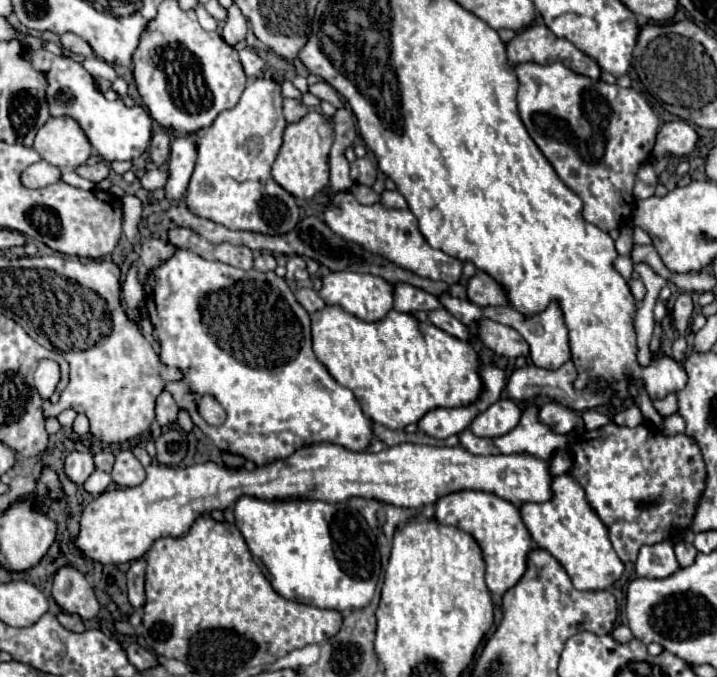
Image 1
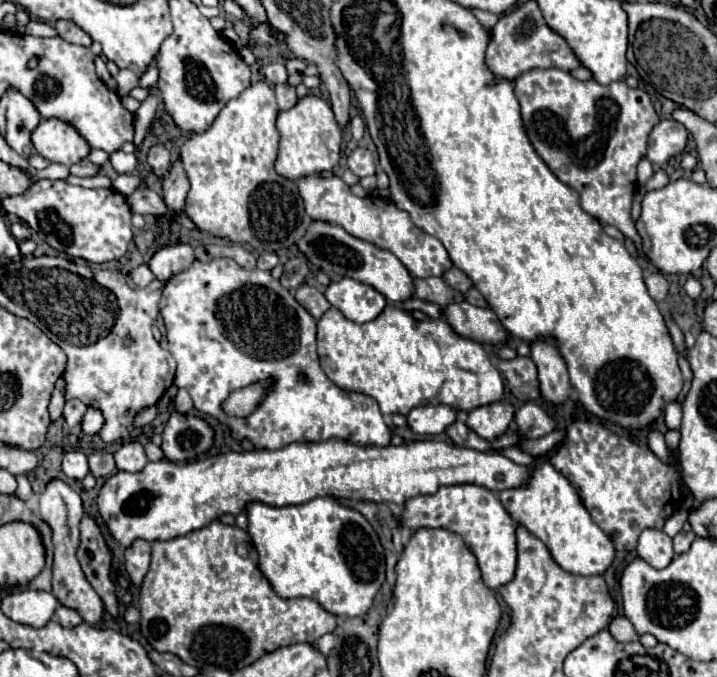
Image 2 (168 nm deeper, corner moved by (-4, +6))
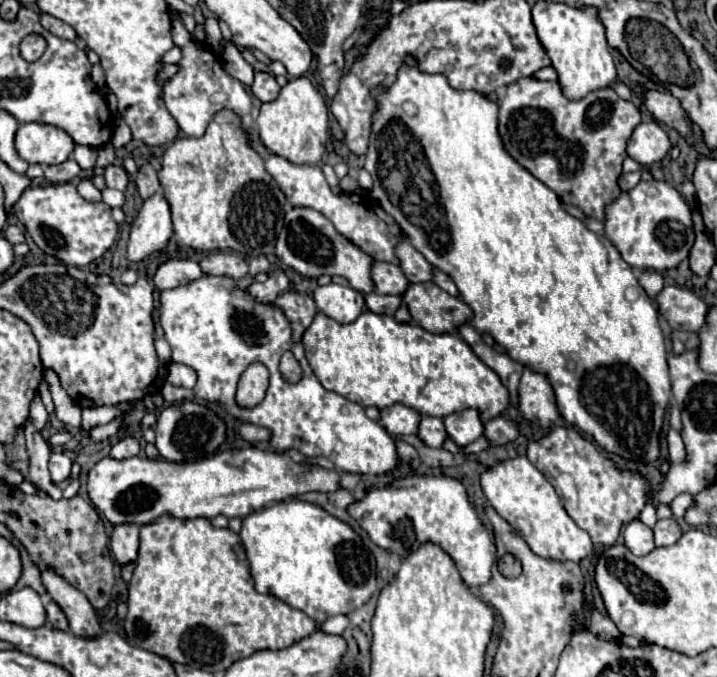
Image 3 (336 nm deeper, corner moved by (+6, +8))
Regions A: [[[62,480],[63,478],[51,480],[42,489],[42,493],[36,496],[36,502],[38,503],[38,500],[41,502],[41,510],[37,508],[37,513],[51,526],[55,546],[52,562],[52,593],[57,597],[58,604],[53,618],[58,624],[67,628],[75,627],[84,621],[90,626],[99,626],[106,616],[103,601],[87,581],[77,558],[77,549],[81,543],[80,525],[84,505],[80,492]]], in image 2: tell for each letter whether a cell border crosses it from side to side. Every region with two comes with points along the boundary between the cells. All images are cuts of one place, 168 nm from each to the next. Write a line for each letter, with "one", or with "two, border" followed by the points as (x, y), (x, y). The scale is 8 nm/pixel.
A: two, border (58, 603), (60, 602), (74, 609), (84, 620)

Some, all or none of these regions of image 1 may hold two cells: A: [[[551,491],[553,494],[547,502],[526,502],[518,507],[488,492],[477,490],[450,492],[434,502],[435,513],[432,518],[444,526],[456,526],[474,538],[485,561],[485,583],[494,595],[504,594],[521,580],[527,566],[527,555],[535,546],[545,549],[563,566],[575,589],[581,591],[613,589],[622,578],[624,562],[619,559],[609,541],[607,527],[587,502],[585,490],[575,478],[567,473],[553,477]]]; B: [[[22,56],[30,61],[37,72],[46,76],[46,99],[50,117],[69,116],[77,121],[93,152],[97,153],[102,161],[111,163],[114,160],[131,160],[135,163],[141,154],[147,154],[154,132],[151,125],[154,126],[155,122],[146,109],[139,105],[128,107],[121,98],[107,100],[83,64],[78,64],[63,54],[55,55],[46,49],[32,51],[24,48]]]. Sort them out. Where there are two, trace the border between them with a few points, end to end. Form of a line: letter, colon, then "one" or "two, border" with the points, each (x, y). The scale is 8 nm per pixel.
A: two, border (518, 506), (520, 517), (535, 545)
B: one

